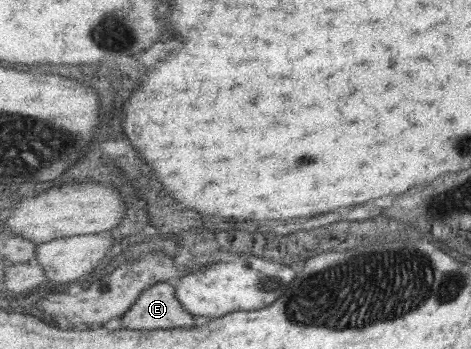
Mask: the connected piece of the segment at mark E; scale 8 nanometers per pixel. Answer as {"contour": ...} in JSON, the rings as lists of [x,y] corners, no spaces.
{"contour":[[[160,282],[145,289],[133,308],[121,318],[120,329],[190,329],[200,326],[201,322],[178,300],[177,289],[173,283]]]}

